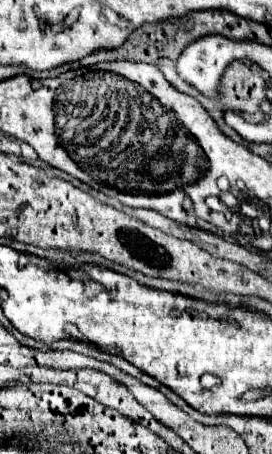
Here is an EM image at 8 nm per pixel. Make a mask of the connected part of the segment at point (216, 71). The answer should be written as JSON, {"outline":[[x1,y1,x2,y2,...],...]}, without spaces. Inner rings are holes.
{"outline":[[205,36,195,40,191,46,183,50,181,64,177,64,179,76,209,98,217,94,223,70,233,60,241,60,241,54,227,56,229,38,213,38,215,40,211,40,211,36]]}

